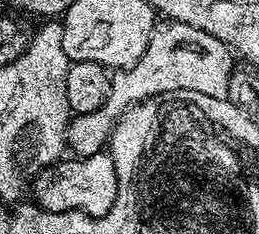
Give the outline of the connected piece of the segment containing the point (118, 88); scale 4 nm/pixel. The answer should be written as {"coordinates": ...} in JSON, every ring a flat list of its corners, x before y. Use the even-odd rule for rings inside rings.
{"coordinates":[[160,21,150,37,150,45,146,45,146,53,138,57,132,67,117,70,112,75,112,88,102,109,94,109,94,113,72,115,68,120,66,147,73,156,88,158,105,150,112,137,116,120,127,107,151,95,161,95,171,91,193,91,206,93,206,97,223,99,227,96,230,77,234,70,233,52,218,37,210,37,210,33,202,33,202,29,194,29,194,25,175,21]]}

